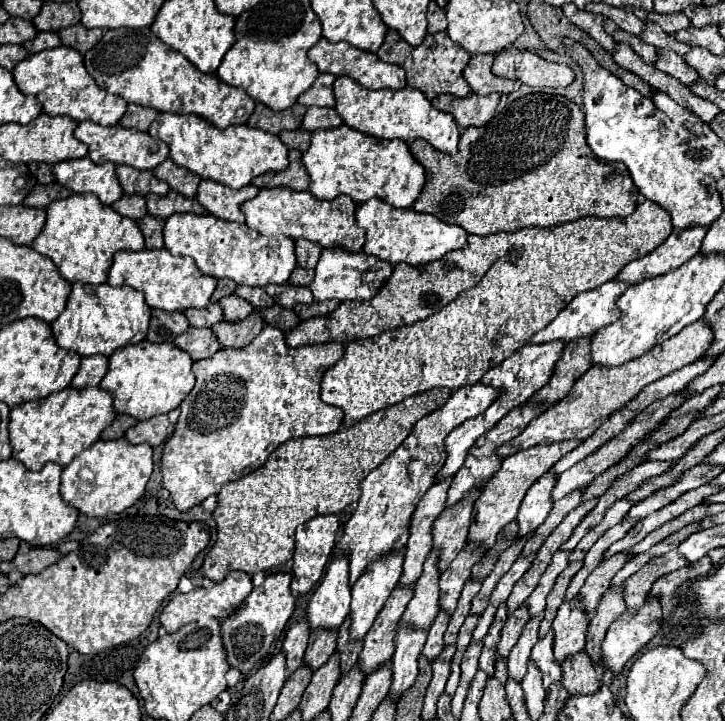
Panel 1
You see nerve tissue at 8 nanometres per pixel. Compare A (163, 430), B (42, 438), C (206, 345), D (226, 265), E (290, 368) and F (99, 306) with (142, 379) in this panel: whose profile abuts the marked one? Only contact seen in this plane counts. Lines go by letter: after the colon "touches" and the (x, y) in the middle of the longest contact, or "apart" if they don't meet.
A: touches (153, 416)
B: touches (111, 397)
C: touches (183, 351)
D: apart
E: touches (193, 384)
F: touches (127, 345)

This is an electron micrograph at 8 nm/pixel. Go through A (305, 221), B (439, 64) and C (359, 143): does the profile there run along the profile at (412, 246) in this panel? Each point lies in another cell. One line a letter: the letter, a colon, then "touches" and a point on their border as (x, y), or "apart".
A: touches (360, 226)
B: apart
C: touches (386, 202)

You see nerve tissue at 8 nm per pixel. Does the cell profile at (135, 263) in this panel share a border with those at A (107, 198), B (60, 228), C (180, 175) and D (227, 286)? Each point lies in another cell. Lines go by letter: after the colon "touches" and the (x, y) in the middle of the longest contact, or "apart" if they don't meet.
A: apart
B: touches (118, 251)
C: apart
D: touches (213, 290)

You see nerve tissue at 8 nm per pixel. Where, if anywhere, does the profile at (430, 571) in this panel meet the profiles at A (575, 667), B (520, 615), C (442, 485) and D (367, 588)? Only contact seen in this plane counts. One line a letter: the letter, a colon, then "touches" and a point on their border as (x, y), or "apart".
A: apart
B: apart
C: touches (423, 564)
D: apart

